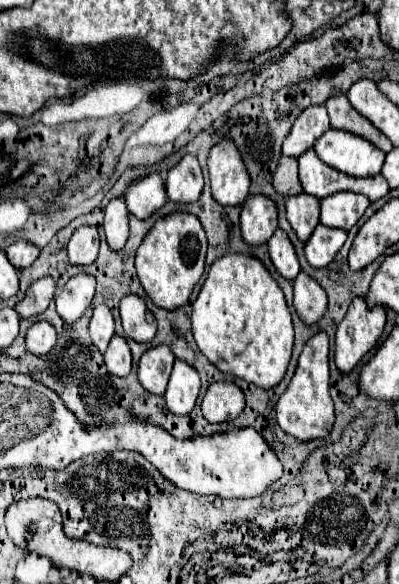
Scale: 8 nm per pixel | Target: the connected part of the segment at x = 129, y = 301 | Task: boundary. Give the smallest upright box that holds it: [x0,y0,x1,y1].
[121,295,157,343]

